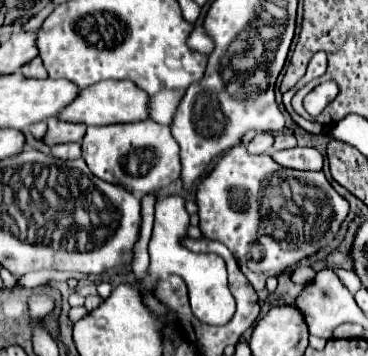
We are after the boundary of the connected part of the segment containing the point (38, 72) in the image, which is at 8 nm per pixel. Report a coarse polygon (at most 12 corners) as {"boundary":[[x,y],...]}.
{"boundary":[[40,57],[26,63],[20,71],[24,77],[46,79]]}

